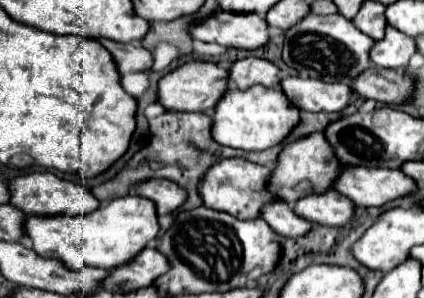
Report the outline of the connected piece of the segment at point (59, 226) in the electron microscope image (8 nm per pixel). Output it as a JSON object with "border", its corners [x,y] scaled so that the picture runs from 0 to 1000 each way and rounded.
{"border":[[[297,654],[264,668],[255,688],[231,695],[226,708],[208,721],[118,721],[118,728],[61,728],[61,795],[75,809],[75,836],[90,842],[90,856],[108,856],[108,869],[146,869],[151,896],[165,903],[193,903],[198,889],[212,896],[278,896],[283,883],[302,883],[325,842],[340,836],[349,809],[358,809],[377,775],[373,728],[368,728],[368,695],[354,668],[321,661],[321,654]]]}

